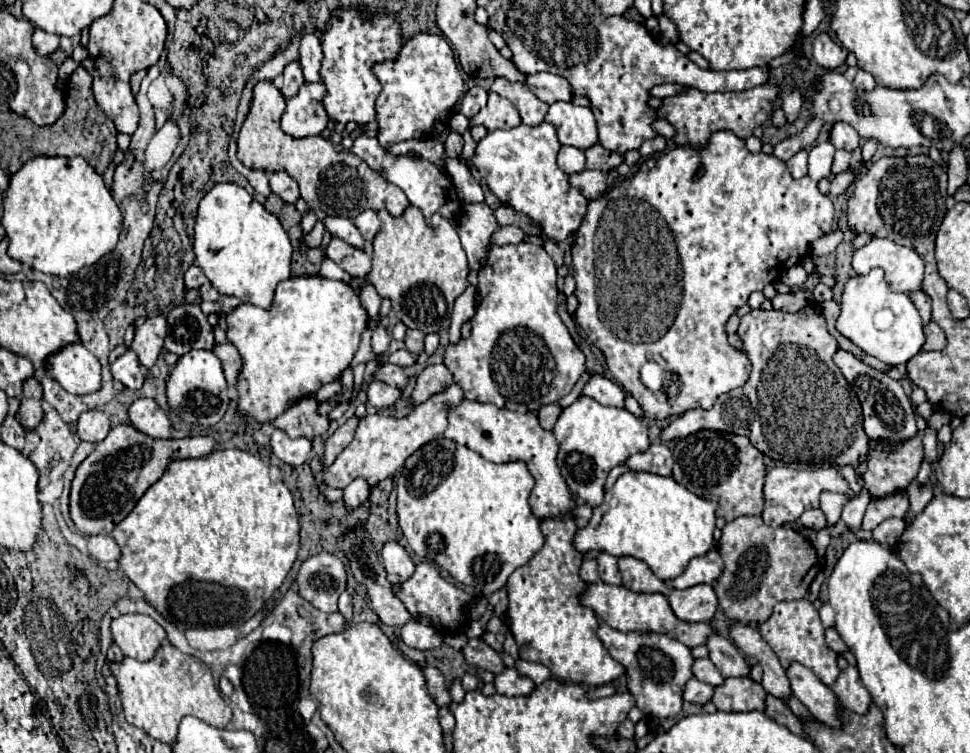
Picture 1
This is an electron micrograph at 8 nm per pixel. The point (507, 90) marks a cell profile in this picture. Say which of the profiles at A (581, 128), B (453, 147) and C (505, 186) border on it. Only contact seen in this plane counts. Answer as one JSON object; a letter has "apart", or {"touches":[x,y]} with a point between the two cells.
{"A":{"touches":[546,112]},"B":"apart","C":{"touches":[532,125]}}

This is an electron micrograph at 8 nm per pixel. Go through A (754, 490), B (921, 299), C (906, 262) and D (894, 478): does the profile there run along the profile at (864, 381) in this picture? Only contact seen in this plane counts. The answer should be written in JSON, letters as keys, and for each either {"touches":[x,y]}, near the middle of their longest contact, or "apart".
{"A":"apart","B":"apart","C":"apart","D":{"touches":[917,430]}}

